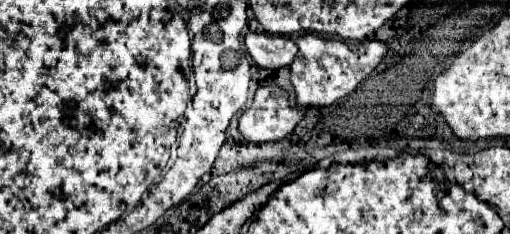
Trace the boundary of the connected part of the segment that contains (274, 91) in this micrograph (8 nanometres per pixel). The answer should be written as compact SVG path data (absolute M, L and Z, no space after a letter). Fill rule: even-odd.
M263 86L255 92L253 104L239 118L239 132L247 142L275 142L293 132L303 112L291 108L289 94L279 86Z

